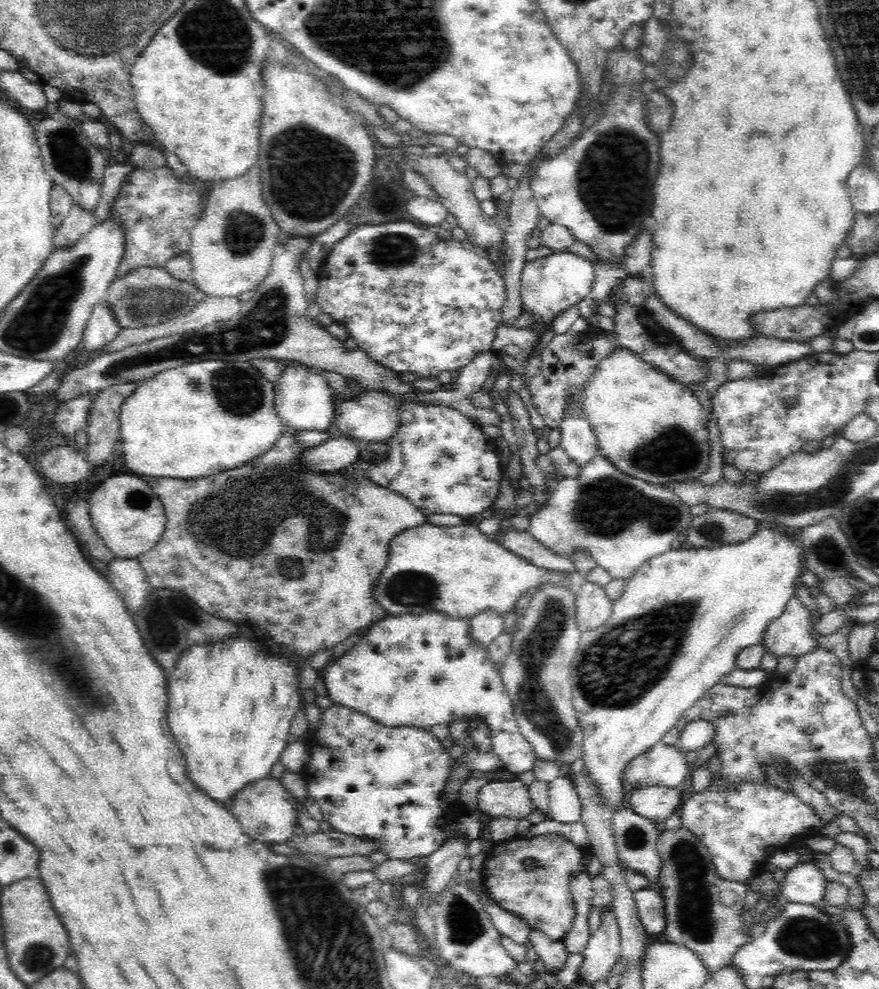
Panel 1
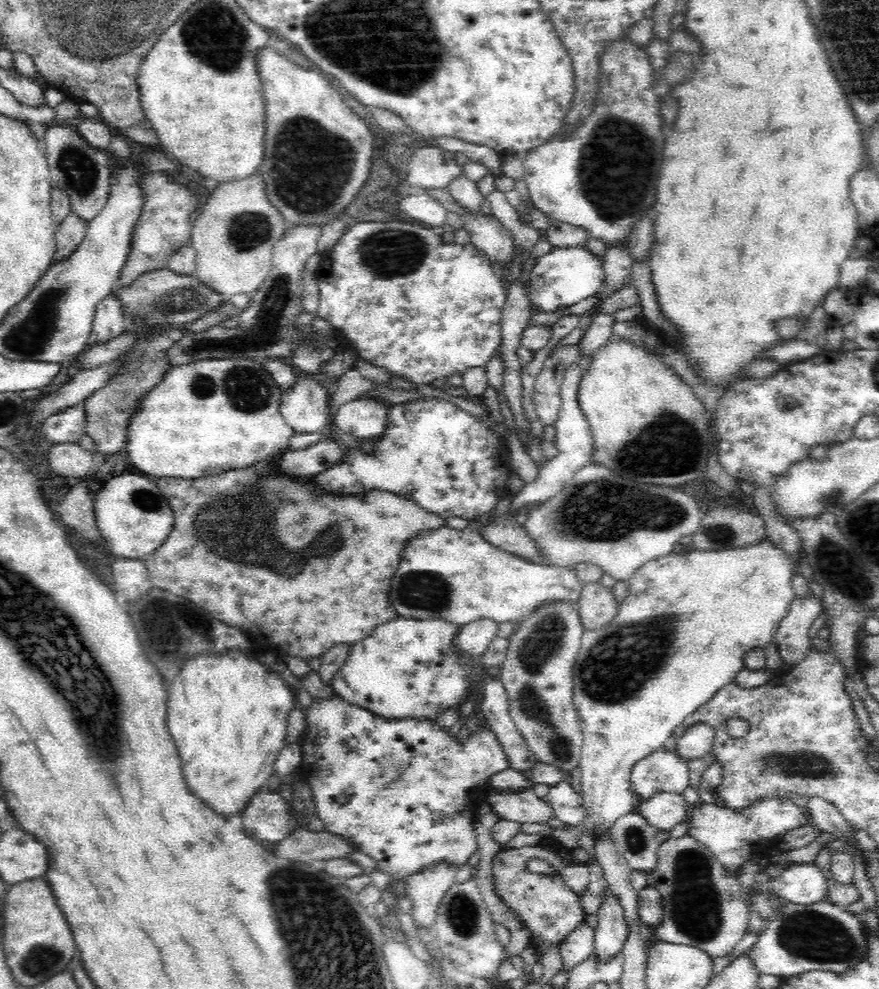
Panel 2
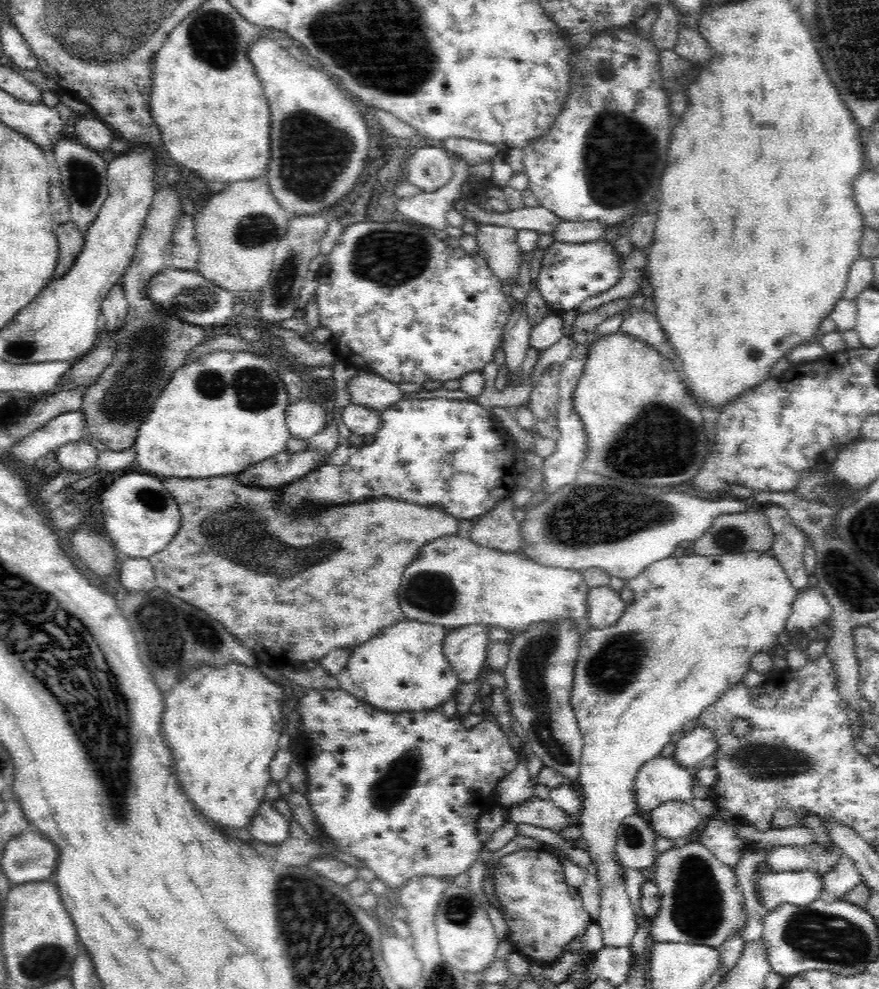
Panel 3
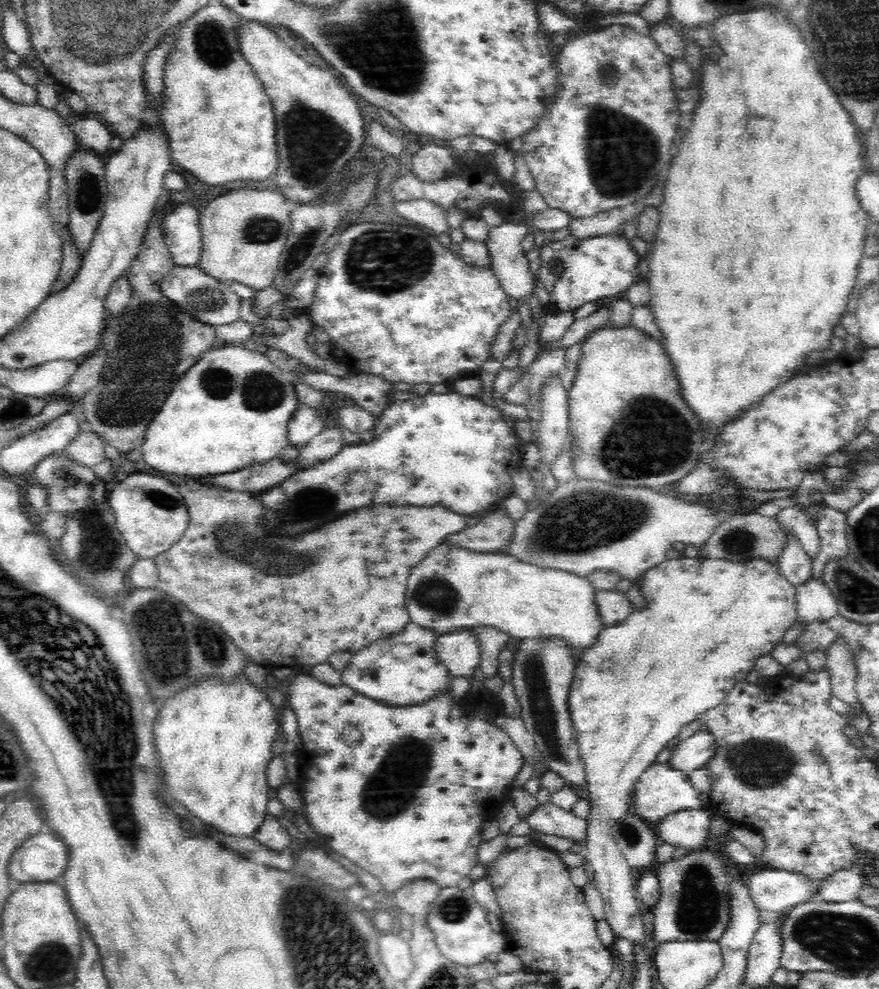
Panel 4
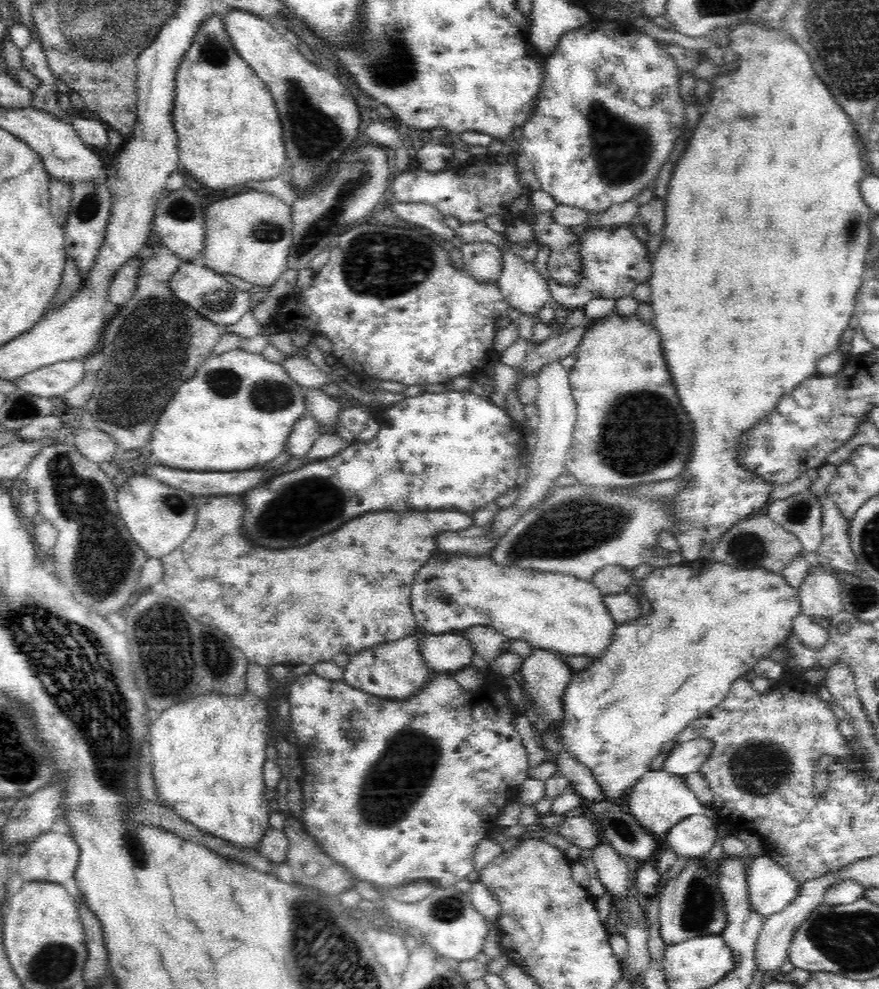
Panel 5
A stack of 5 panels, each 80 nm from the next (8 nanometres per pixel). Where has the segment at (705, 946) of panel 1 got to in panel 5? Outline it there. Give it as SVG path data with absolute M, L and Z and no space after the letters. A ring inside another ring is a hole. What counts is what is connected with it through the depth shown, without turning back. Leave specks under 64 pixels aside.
M704 859L692 860L675 878L668 878L660 903L660 933L666 945L724 932L727 915L714 868L716 864L707 864Z

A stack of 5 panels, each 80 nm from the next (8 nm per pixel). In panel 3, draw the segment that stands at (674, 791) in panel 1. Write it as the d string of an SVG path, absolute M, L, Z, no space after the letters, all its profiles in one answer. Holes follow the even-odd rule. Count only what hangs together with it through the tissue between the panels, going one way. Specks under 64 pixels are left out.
M678 800L656 806L645 817L657 836L672 840L686 838L689 841L697 838L696 832L700 830L700 826L704 826L707 818L697 812L691 802Z

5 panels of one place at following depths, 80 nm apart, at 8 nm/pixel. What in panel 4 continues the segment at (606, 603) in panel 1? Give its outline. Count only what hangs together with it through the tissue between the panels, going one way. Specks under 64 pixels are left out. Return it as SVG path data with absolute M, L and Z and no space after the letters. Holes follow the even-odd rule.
M596 590L594 601L598 605L600 619L608 627L626 620L635 610L634 605L626 598L626 593L618 590Z

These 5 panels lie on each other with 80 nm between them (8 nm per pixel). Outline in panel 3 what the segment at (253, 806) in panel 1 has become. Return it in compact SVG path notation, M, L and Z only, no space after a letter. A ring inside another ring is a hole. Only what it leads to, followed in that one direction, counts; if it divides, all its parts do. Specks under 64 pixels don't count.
M266 799L256 810L254 818L250 820L250 832L254 840L269 845L282 844L290 838L289 818L277 811L272 804L273 800Z

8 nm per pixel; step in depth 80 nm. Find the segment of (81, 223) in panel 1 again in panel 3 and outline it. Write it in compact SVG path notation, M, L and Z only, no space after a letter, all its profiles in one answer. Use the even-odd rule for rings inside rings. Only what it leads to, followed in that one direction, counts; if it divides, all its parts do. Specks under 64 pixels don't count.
M70 220L64 225L55 225L55 235L58 239L58 262L53 278L62 278L66 270L72 268L76 256L82 250L85 236L82 231Z

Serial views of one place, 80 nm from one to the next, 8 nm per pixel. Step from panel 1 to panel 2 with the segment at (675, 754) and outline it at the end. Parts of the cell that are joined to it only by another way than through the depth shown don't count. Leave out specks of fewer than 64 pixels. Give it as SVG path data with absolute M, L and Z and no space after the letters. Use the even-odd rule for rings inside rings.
M663 747L636 763L630 778L631 790L637 800L648 800L658 792L682 794L690 784L688 760Z

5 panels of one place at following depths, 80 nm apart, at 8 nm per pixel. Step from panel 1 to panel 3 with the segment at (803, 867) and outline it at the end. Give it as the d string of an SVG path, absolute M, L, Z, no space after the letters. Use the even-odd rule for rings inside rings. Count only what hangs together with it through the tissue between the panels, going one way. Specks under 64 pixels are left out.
M811 870L762 873L755 884L759 901L772 911L780 904L808 906L823 897L822 876Z

